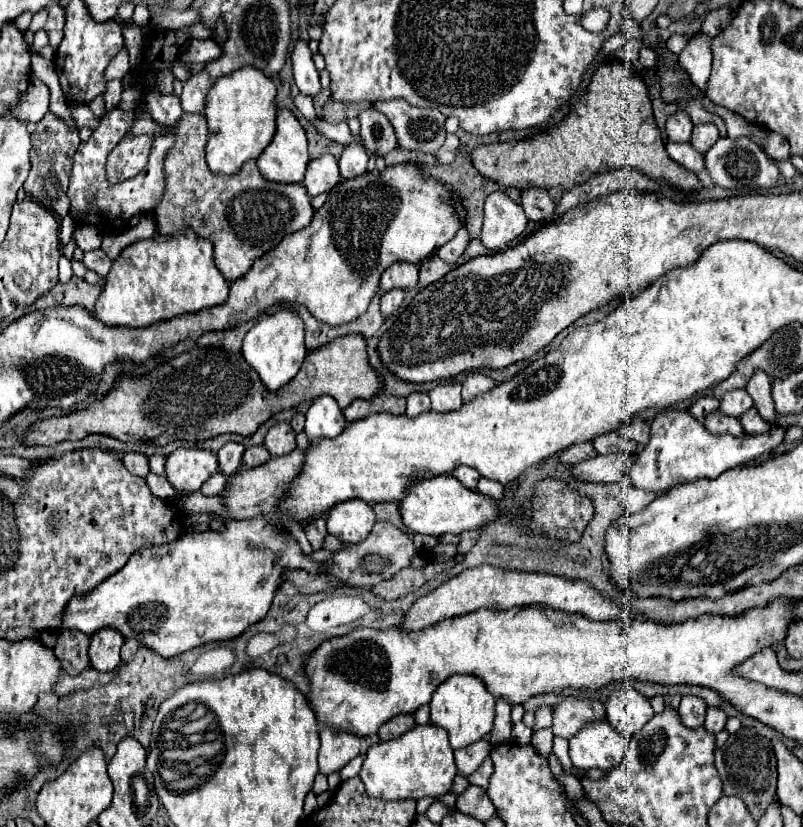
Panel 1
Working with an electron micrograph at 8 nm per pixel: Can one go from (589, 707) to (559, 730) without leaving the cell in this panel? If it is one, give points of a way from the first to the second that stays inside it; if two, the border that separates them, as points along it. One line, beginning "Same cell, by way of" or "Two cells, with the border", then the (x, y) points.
Same cell, by way of (576, 722)

